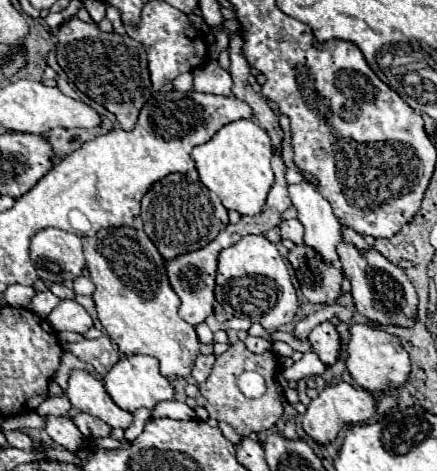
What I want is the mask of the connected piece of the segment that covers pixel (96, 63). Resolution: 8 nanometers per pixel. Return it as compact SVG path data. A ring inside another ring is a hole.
M71 18L57 34L57 62L67 78L91 100L113 112L123 130L133 130L143 104L153 96L145 46L127 34L103 32L95 22Z

